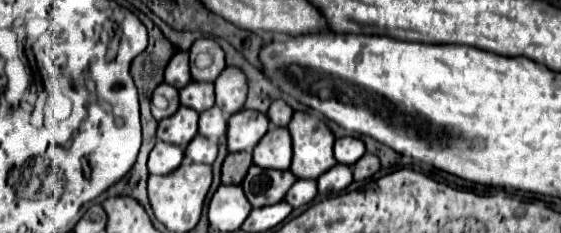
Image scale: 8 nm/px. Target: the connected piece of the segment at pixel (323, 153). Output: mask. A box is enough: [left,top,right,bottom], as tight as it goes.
[287,112,337,180]

